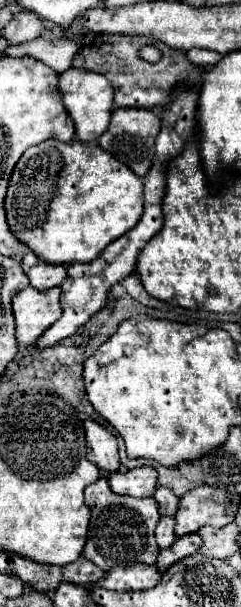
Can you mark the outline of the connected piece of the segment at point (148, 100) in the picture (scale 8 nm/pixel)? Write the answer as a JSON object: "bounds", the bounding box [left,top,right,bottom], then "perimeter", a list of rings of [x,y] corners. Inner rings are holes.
{"bounds":[72,35,206,107],"perimeter":[[[98,35],[88,47],[84,45],[72,61],[74,67],[84,67],[96,73],[102,73],[102,67],[106,71],[108,81],[114,85],[114,105],[116,107],[162,107],[170,103],[170,89],[174,85],[182,85],[182,81],[198,81],[202,73],[206,71],[204,65],[194,65],[188,61],[186,53],[180,49],[172,49],[164,45],[162,41],[156,41],[154,37],[128,37],[128,35]],[[144,45],[156,45],[162,51],[162,57],[158,63],[146,63],[138,57],[140,47]]]}

